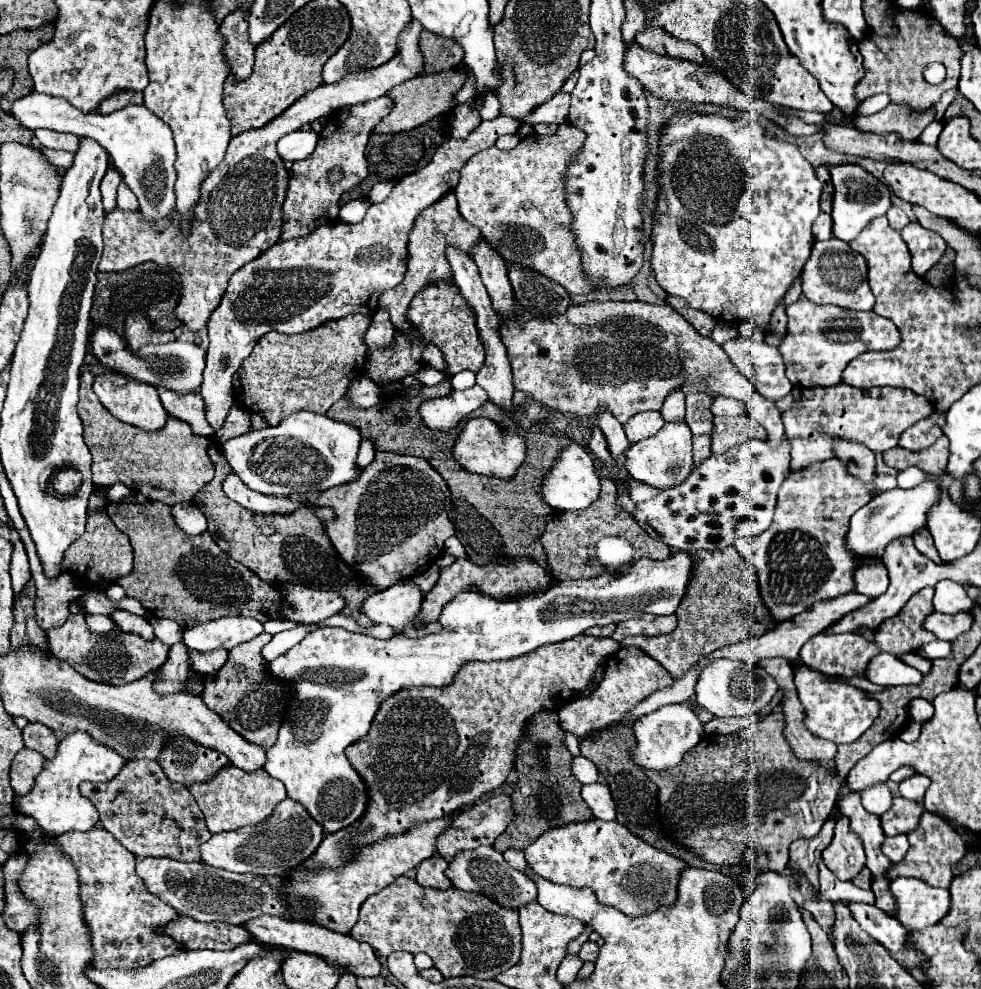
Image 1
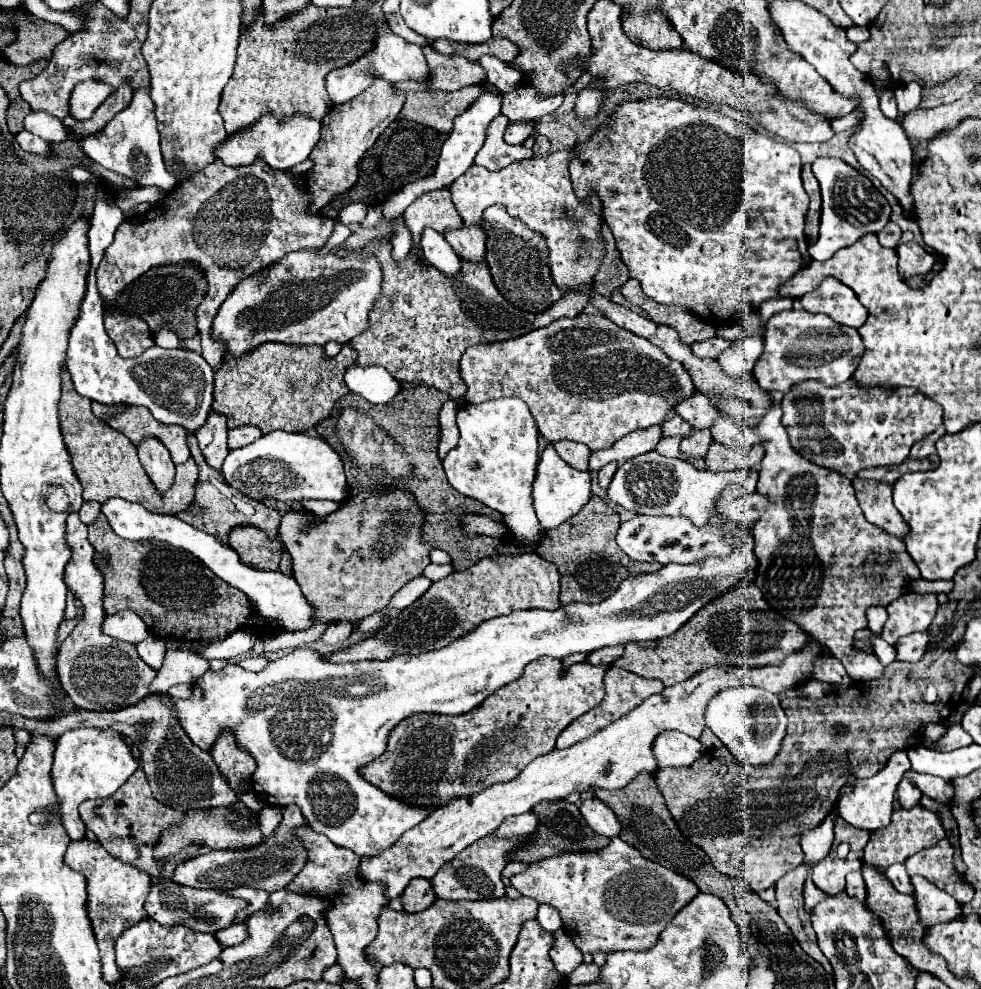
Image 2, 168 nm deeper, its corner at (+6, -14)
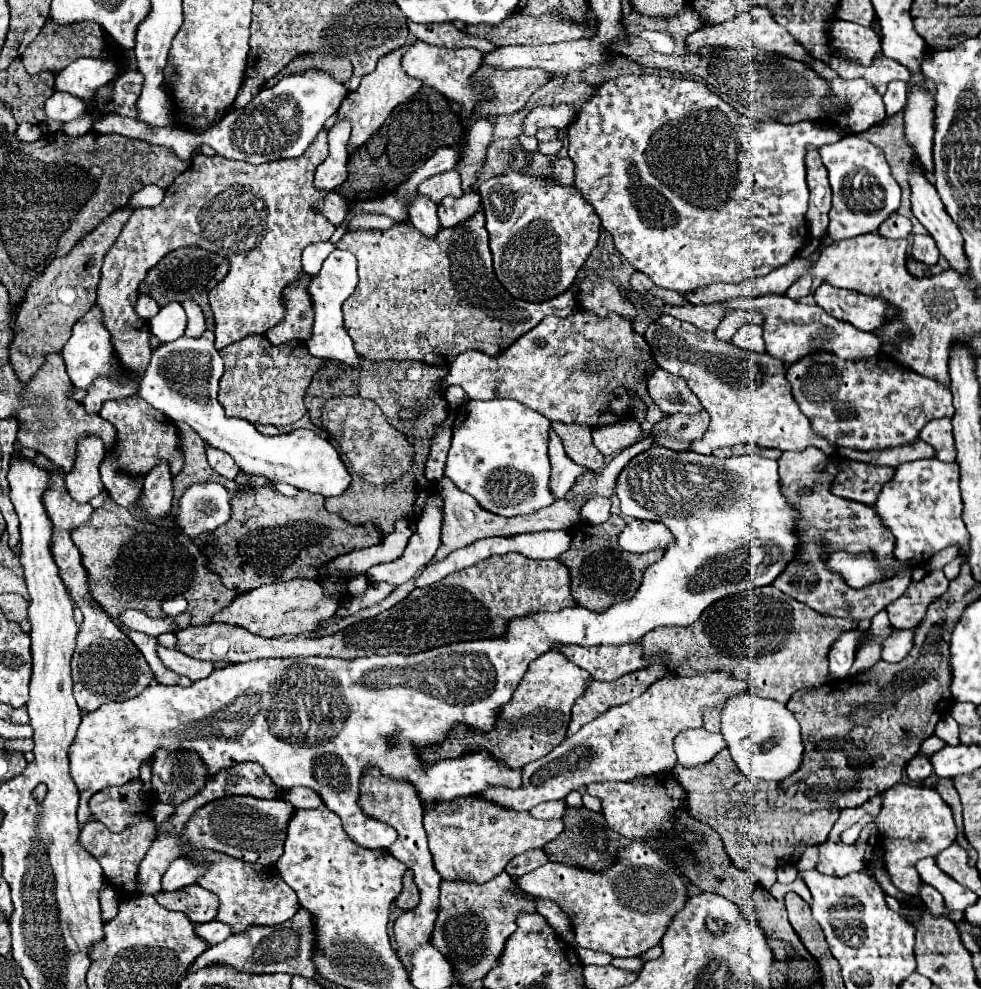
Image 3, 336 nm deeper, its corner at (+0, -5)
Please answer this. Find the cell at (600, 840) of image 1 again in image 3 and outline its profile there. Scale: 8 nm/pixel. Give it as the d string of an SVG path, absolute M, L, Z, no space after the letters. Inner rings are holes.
M631 840L631 846L627 846L623 854L617 854L617 858L619 862L615 862L611 870L601 870L601 872L591 872L577 866L565 866L561 862L547 862L515 880L523 892L559 902L563 912L571 918L577 946L589 950L601 950L611 956L641 956L645 950L661 942L673 916L687 904L689 890L685 878L673 868L669 868L667 860L651 846L647 846L643 840Z

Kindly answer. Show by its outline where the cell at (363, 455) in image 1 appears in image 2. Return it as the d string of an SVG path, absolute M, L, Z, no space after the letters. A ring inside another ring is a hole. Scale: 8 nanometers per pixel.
M302 500L299 501L303 508L319 517L324 517L338 509L339 504L327 500Z

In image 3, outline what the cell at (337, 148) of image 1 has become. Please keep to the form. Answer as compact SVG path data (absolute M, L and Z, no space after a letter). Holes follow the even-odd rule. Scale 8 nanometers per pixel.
M403 48L393 50L391 54L379 58L377 68L371 74L363 76L359 88L349 92L347 98L341 102L341 108L337 112L337 122L341 122L343 118L349 118L349 122L351 122L351 138L349 138L349 150L347 150L349 154L355 154L357 148L361 144L365 144L383 126L383 122L389 118L389 114L401 102L407 102L419 90L421 82L403 72L403 68L399 64L401 56L403 56Z

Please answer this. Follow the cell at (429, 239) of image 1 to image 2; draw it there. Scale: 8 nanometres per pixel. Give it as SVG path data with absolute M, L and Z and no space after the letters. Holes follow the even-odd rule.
M429 191L421 197L417 197L407 209L405 209L405 221L409 223L409 229L413 233L413 249L411 253L419 253L419 243L423 227L433 227L435 231L445 231L445 227L461 227L461 217L451 203L449 191Z

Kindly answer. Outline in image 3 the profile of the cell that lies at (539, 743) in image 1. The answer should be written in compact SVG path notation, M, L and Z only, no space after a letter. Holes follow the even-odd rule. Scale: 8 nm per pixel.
M567 806L565 814L563 814L563 822L565 822L563 832L553 842L543 846L549 860L565 862L565 864L571 864L571 866L587 868L587 870L605 870L615 862L617 852L629 844L629 838L623 838L621 834L613 832L607 826L601 812L593 812L585 806L581 806L581 808Z

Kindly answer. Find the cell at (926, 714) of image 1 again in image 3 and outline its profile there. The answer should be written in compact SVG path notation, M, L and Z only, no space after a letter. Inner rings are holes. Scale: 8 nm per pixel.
M943 716L939 720L939 724L935 726L935 736L939 736L941 740L945 740L947 744L959 744L959 726L951 716Z

